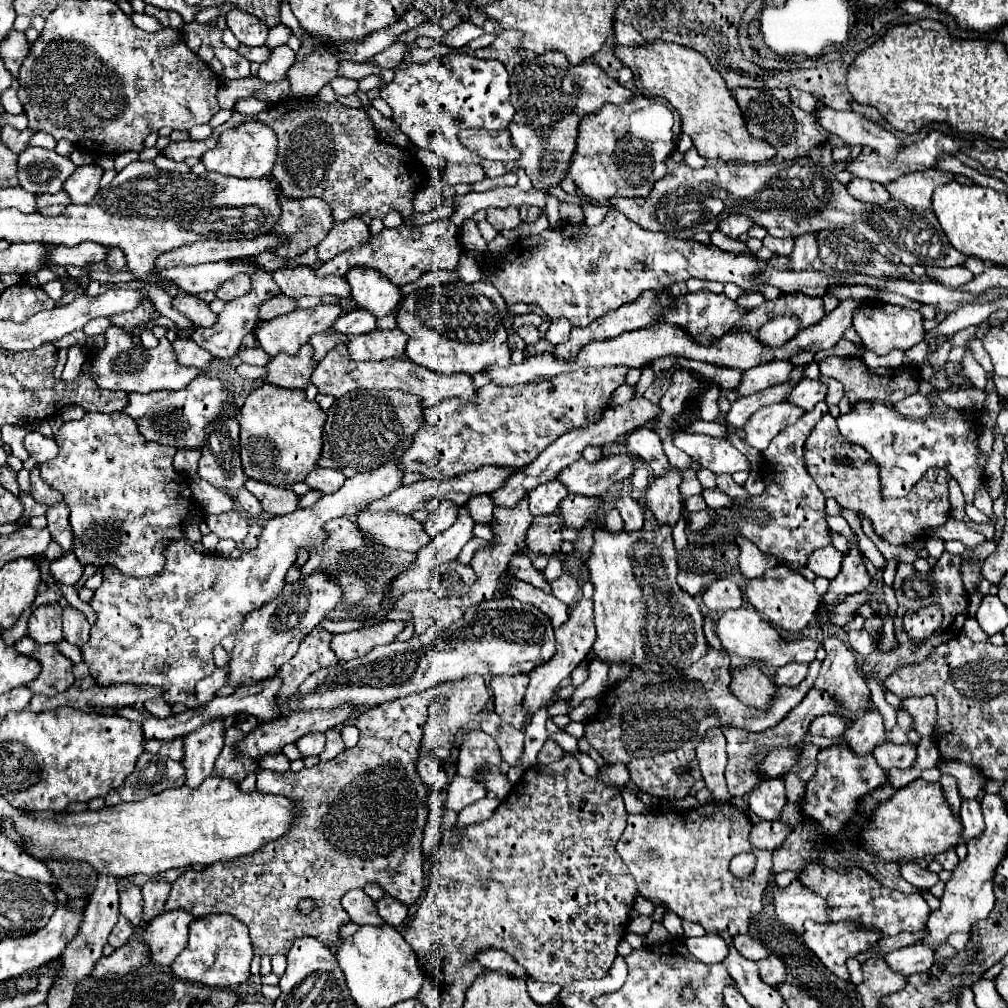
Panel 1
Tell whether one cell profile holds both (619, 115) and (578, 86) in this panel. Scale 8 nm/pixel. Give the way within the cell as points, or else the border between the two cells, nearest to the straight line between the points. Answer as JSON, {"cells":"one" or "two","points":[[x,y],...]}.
{"cells":"two","points":[[568,176],[569,165],[572,163],[577,146],[580,122],[588,114],[600,111],[607,103],[622,105],[629,102],[636,94]]}

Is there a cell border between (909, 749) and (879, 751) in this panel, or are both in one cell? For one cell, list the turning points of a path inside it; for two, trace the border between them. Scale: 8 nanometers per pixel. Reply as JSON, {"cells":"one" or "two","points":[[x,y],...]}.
{"cells":"one","points":[[894,750]]}

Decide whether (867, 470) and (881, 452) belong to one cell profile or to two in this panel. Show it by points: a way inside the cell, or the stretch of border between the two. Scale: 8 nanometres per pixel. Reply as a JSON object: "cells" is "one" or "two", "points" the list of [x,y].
{"cells":"two","points":[[843,437],[852,444],[863,446],[864,450],[871,454],[876,466],[878,466],[882,494],[889,499],[896,498]]}

